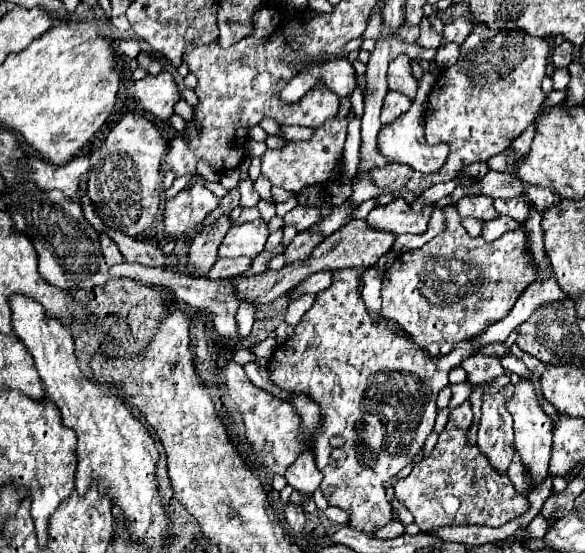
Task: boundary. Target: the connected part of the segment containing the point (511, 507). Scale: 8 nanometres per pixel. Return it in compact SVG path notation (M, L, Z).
M464 401L450 413L446 429L438 435L438 443L430 457L414 465L412 473L394 483L396 499L408 507L420 531L432 531L446 525L488 525L500 527L522 515L530 503L514 491L508 477L498 475L476 445L466 443L466 431L472 425L472 405Z

